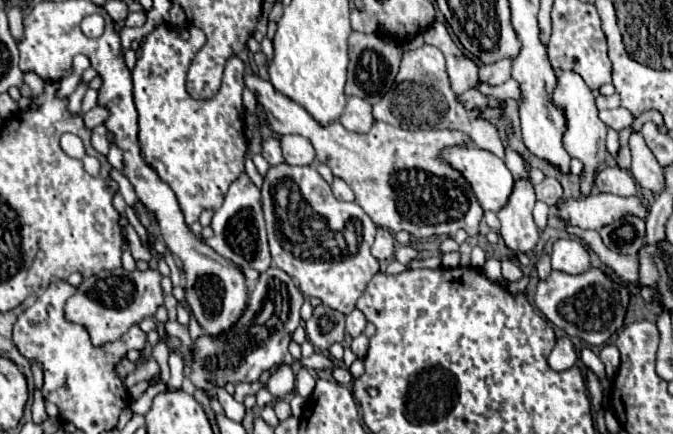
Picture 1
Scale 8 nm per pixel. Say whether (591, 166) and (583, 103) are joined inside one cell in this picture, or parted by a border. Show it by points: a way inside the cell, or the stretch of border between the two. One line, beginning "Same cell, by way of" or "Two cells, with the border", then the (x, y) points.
Same cell, by way of (589, 135)

